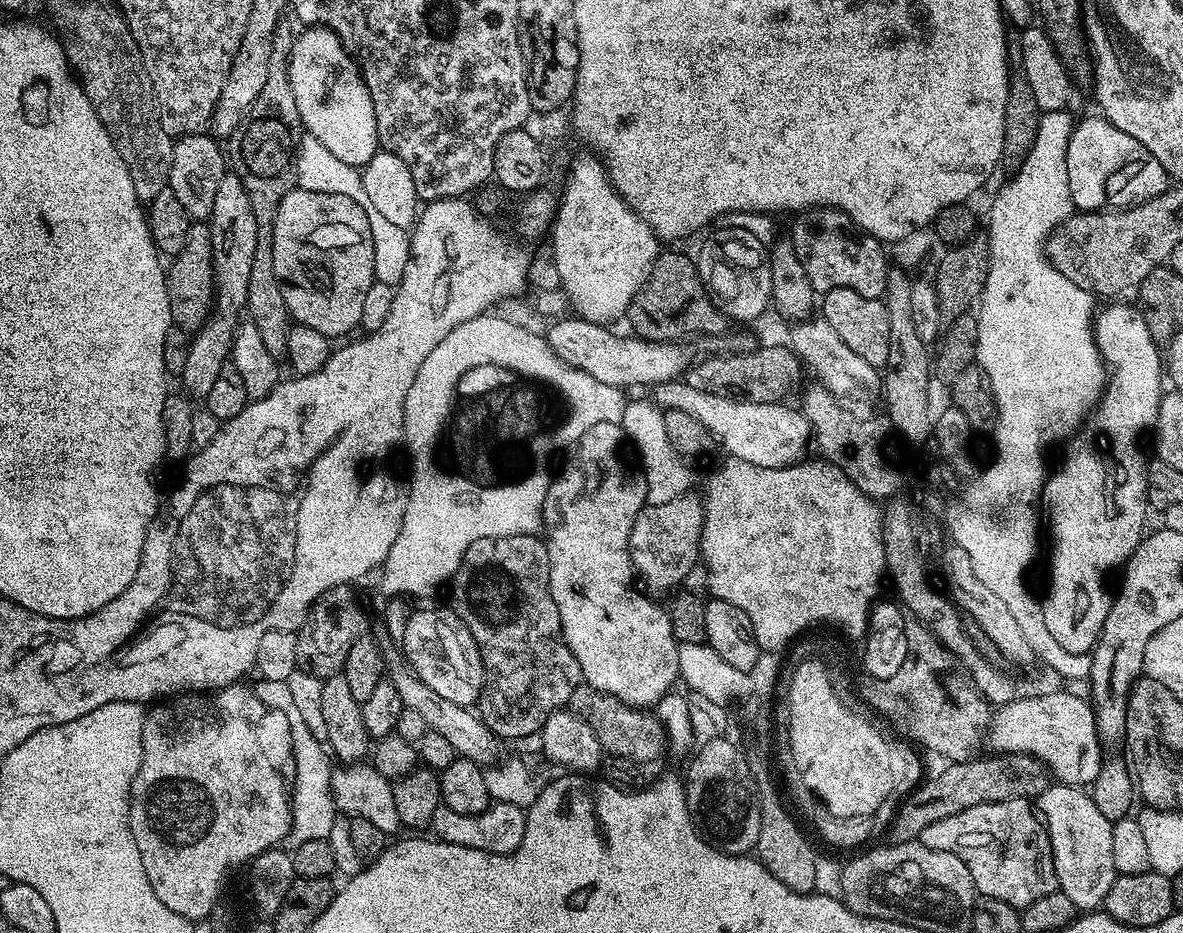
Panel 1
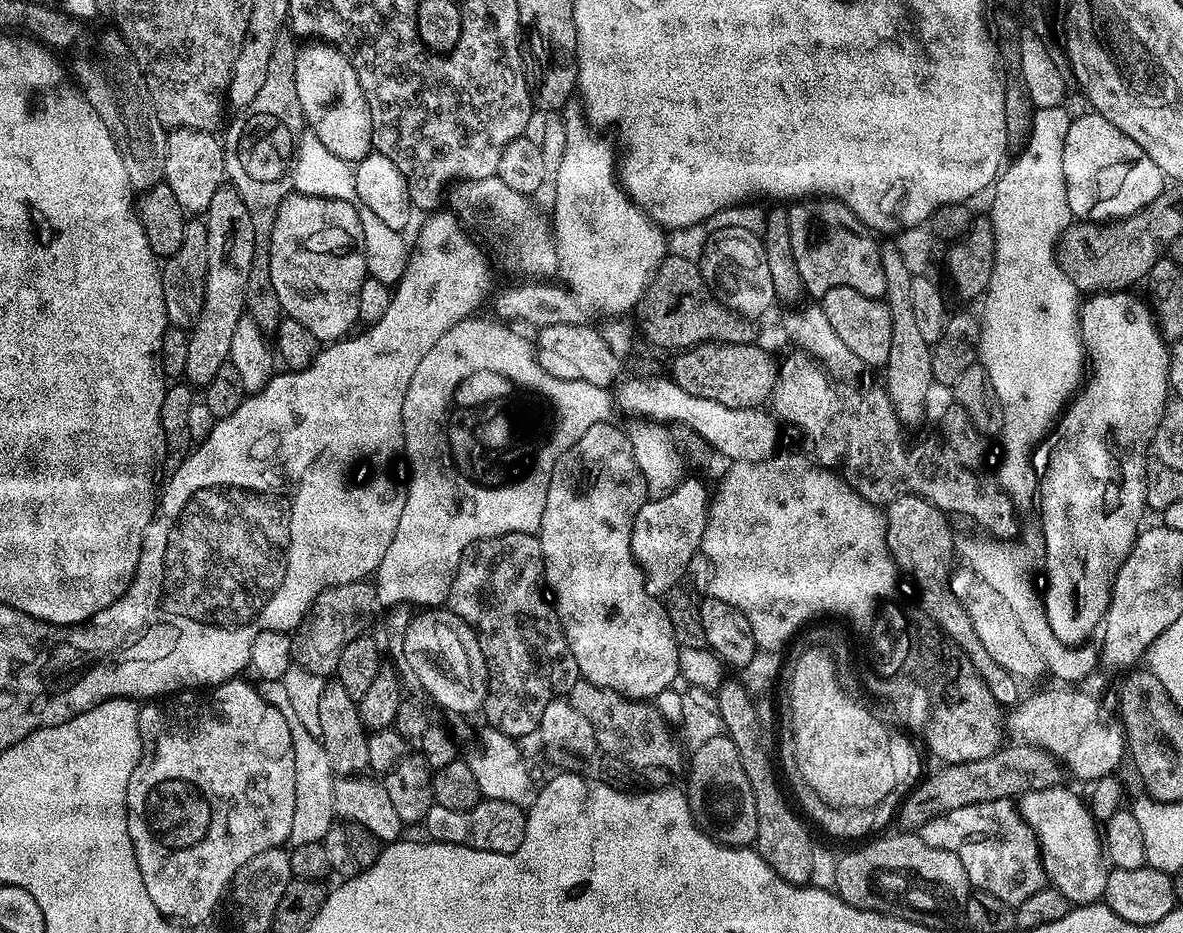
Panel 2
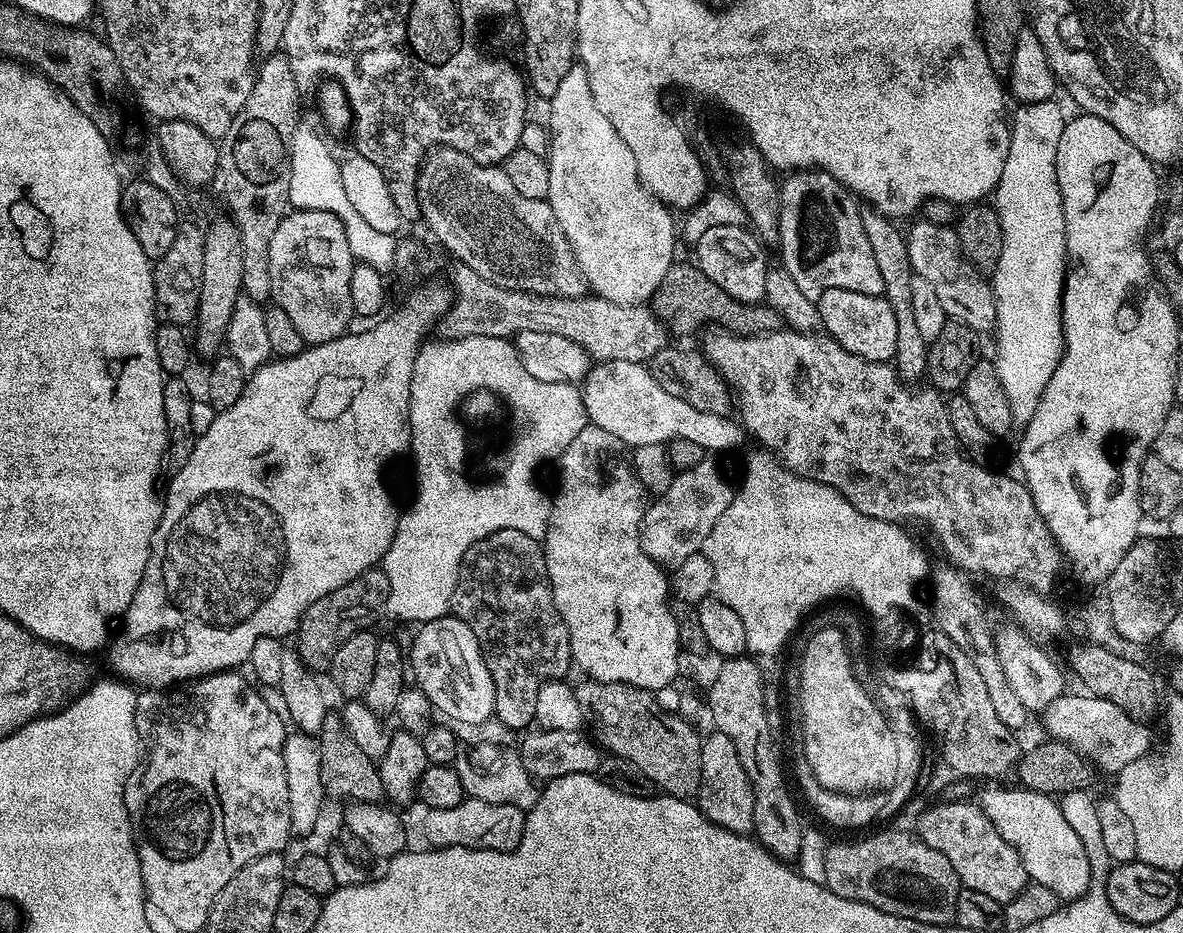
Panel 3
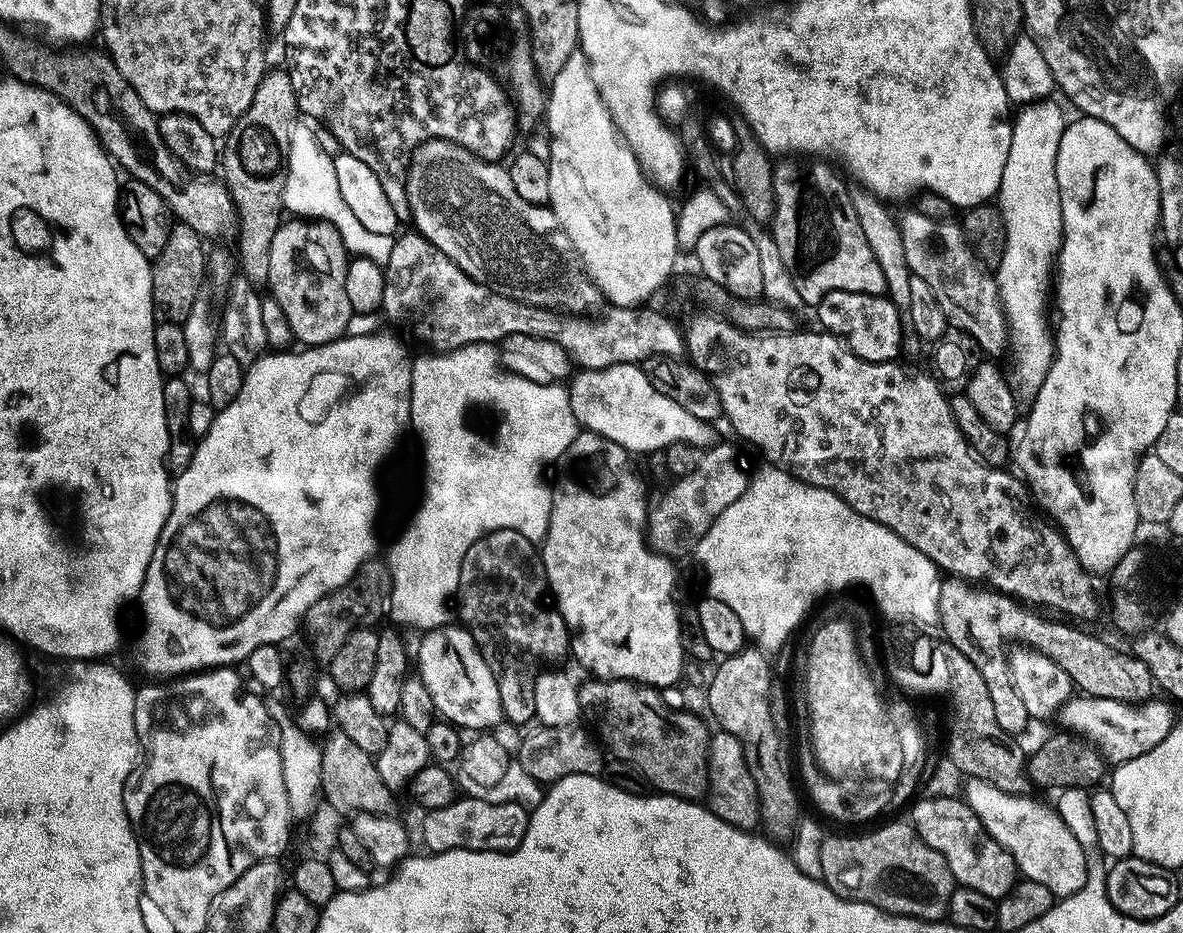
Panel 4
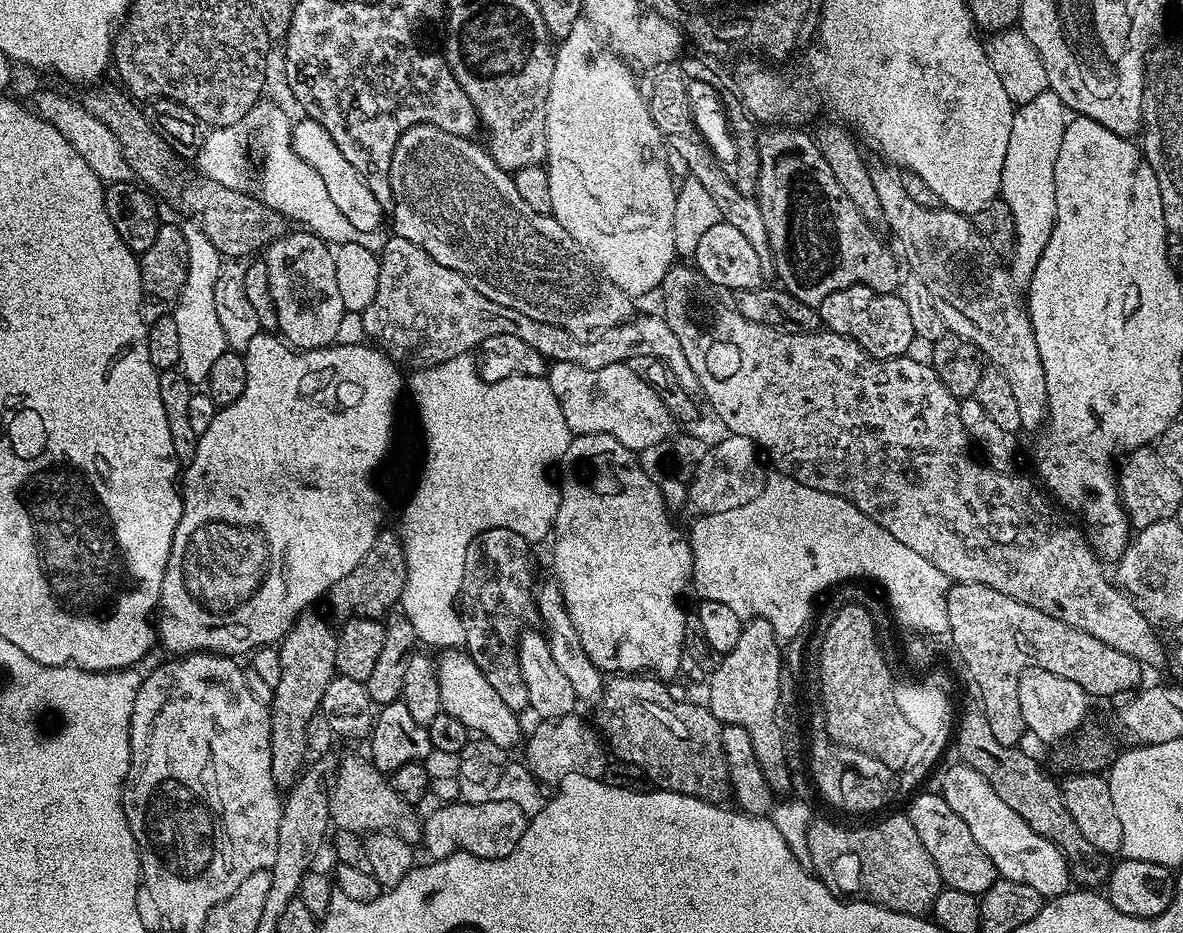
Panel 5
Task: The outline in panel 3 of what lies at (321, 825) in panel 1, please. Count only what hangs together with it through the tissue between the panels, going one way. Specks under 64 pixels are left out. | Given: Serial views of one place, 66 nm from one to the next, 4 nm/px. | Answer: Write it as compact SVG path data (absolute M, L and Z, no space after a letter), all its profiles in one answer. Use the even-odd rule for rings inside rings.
M261 685L258 691L266 706L275 710L279 721L283 723L283 762L286 763L287 789L290 790L291 832L292 836L296 838L306 836L315 828L320 816L322 802L326 798L324 787L321 784L320 746L313 735L304 733L292 720L287 703L284 701L284 695L277 685ZM302 803L306 804L306 808L302 808Z

